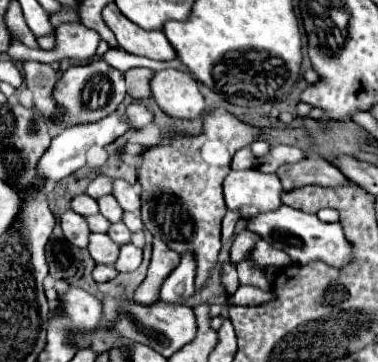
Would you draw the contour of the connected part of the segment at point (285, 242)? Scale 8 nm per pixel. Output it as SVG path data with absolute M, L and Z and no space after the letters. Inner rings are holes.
M279 206L279 210L251 216L245 222L247 222L247 226L245 226L247 230L255 232L271 246L287 252L291 256L291 260L297 264L323 260L329 266L345 266L351 260L351 244L345 240L345 234L343 234L339 222L325 224L315 214L305 214L291 206Z

